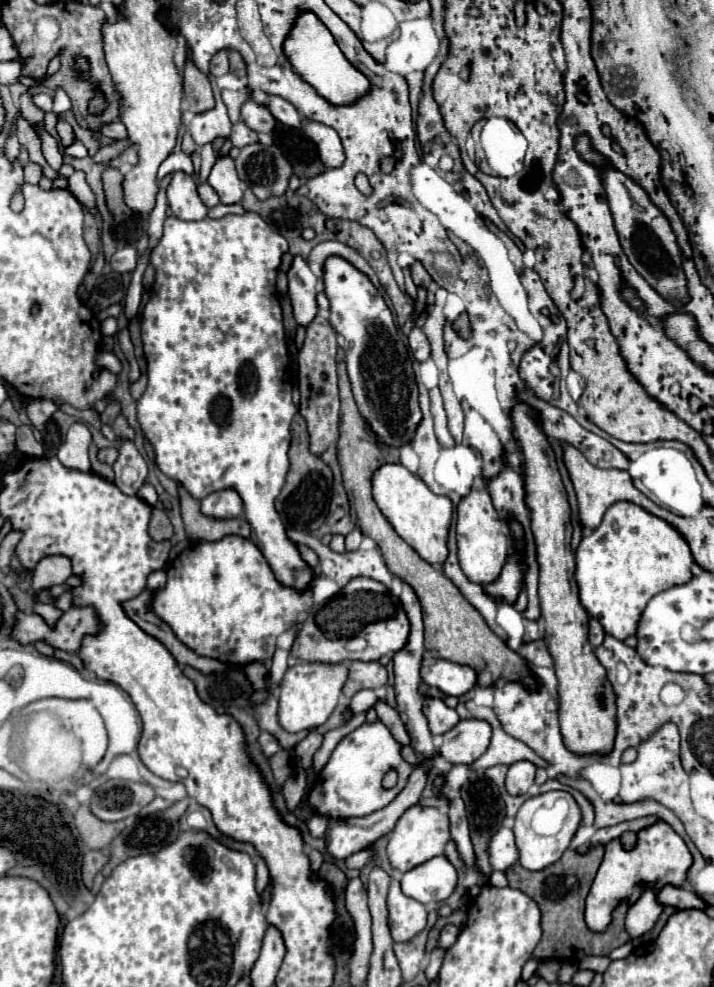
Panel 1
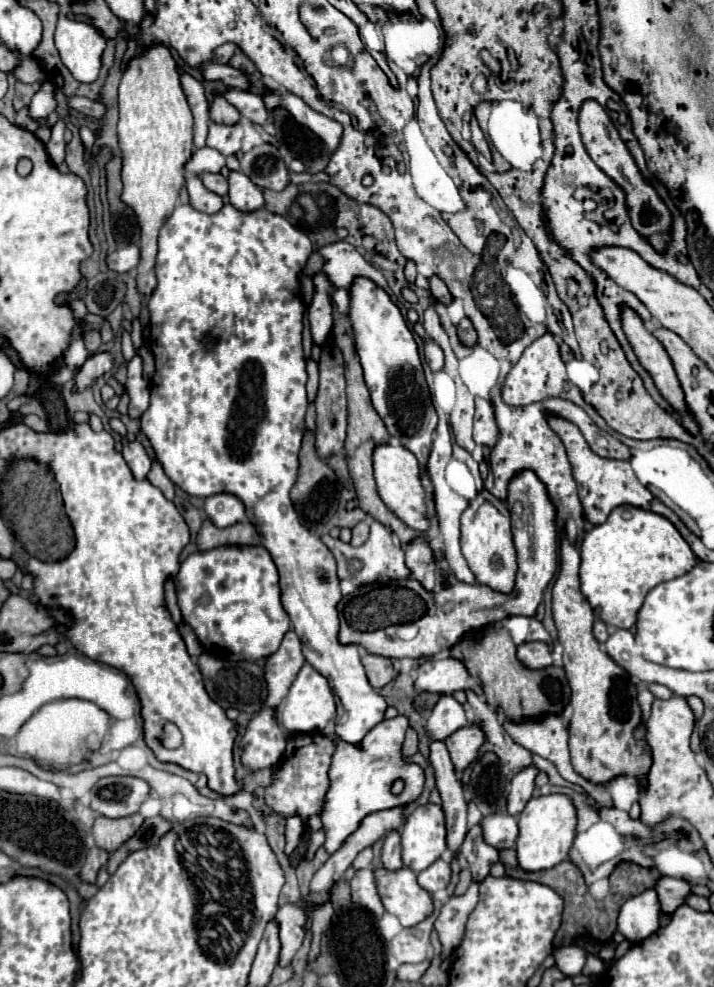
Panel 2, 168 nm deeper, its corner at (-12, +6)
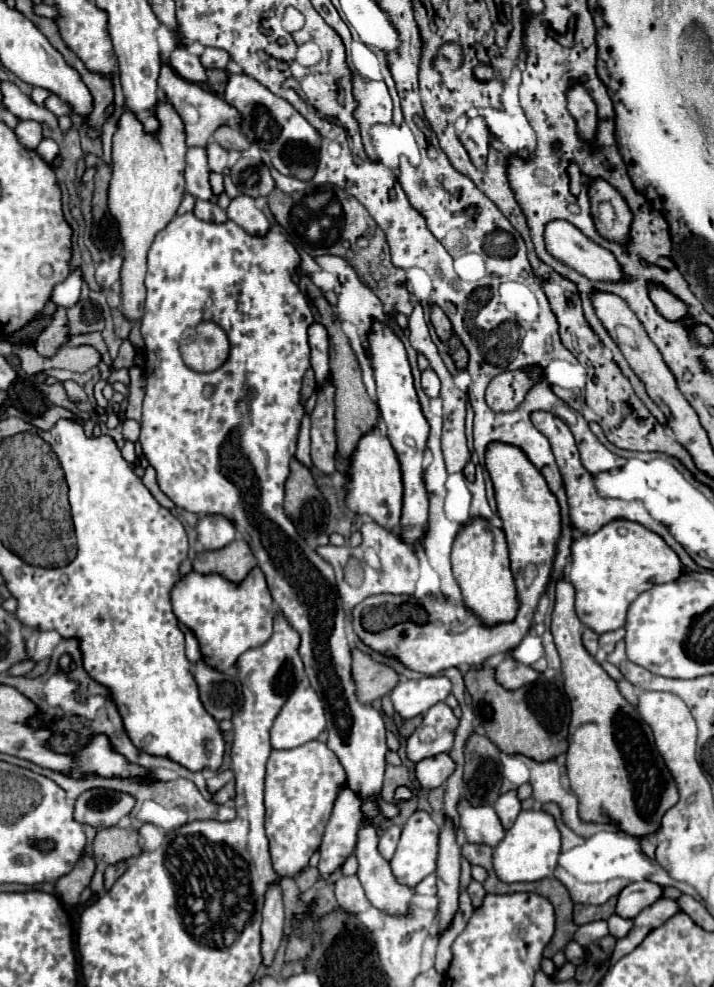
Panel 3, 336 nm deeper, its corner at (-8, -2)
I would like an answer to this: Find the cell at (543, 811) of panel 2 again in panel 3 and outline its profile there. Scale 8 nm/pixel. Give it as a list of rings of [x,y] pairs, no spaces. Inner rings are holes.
[[[521,810],[513,828],[493,850],[493,866],[503,882],[535,882],[551,878],[561,854],[561,832],[555,818],[543,810]]]

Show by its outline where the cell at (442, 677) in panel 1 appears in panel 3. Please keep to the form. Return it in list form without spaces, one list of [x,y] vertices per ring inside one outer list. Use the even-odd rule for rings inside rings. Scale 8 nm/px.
[[[439,674],[399,682],[391,692],[391,700],[395,712],[399,712],[405,720],[409,720],[417,714],[427,712],[433,704],[443,702],[449,694],[451,694],[451,680]]]

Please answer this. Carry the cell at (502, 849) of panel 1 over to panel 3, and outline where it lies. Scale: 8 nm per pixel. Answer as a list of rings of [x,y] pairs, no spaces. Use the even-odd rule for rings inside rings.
[[[463,800],[459,804],[459,816],[461,816],[459,824],[465,830],[467,842],[471,844],[487,844],[495,848],[505,838],[501,820],[491,806],[475,808]]]

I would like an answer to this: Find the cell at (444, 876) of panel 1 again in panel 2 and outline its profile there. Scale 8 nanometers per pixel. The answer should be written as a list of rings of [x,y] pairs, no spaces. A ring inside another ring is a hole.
[[[437,860],[427,870],[419,872],[417,880],[419,880],[421,888],[425,888],[427,892],[433,894],[433,892],[437,892],[441,888],[447,888],[447,884],[451,880],[451,866],[447,862],[443,862],[443,860]]]

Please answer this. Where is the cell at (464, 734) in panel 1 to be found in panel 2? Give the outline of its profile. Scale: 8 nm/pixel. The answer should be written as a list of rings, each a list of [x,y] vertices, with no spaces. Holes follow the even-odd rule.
[[[469,724],[469,726],[457,730],[455,734],[451,734],[445,740],[445,746],[451,754],[451,762],[453,762],[457,774],[461,774],[477,758],[477,752],[483,742],[485,742],[485,736],[483,736],[481,728],[475,724]]]

